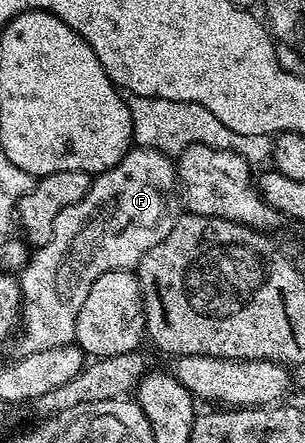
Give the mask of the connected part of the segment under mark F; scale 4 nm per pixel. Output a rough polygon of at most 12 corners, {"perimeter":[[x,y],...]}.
{"perimeter":[[134,146],[19,272],[21,355],[163,241],[175,163]]}

